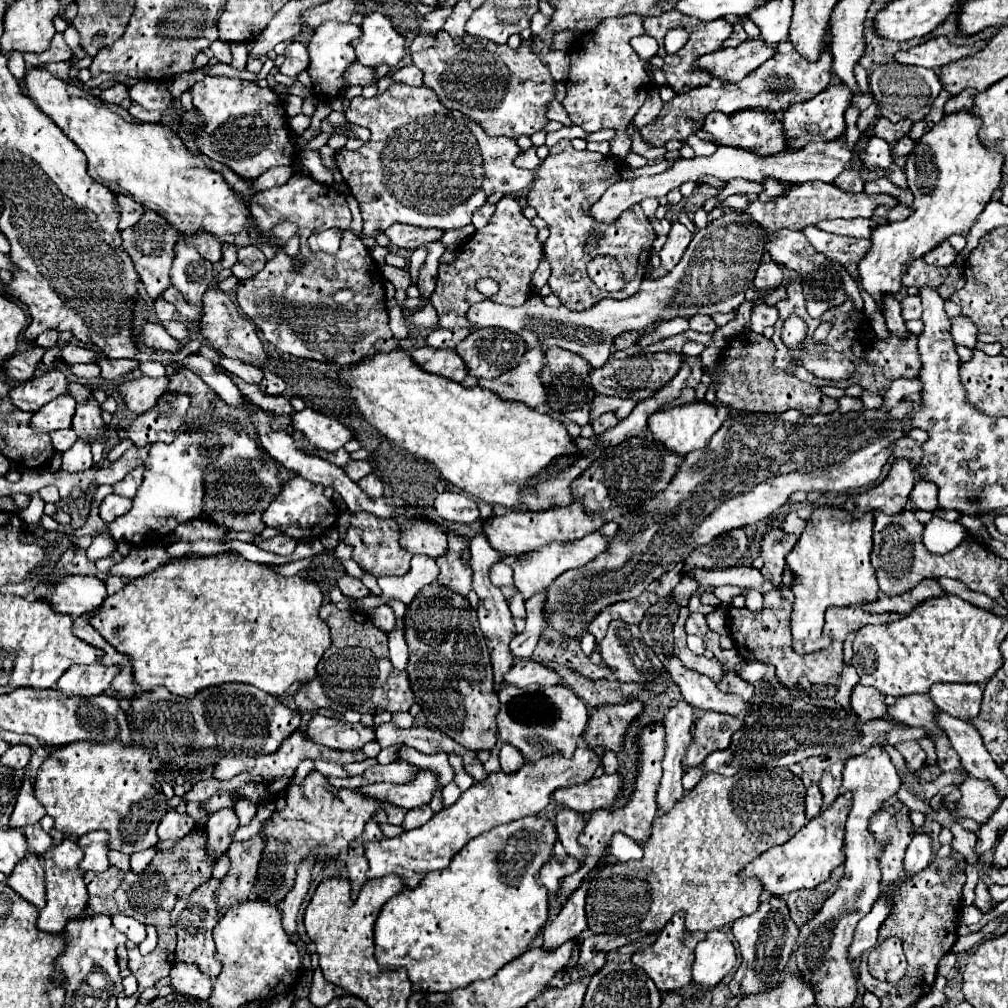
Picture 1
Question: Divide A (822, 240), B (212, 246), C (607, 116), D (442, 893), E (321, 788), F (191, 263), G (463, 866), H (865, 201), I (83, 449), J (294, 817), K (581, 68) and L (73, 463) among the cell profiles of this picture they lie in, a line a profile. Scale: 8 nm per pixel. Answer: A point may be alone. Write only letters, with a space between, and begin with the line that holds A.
A
B
C K
D G
E J
F
H
I L

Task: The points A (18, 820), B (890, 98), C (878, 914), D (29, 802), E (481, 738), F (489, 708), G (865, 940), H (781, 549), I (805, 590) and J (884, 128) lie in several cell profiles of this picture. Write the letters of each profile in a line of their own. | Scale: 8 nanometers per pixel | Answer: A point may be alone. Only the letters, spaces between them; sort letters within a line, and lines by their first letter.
A D
B
C G
E F
H
I
J

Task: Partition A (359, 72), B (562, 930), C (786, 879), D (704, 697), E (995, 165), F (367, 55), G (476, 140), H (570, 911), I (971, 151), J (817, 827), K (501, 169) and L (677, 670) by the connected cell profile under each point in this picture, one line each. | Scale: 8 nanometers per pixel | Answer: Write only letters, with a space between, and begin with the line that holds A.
A
B H
C J
D L
E I
F
G K

